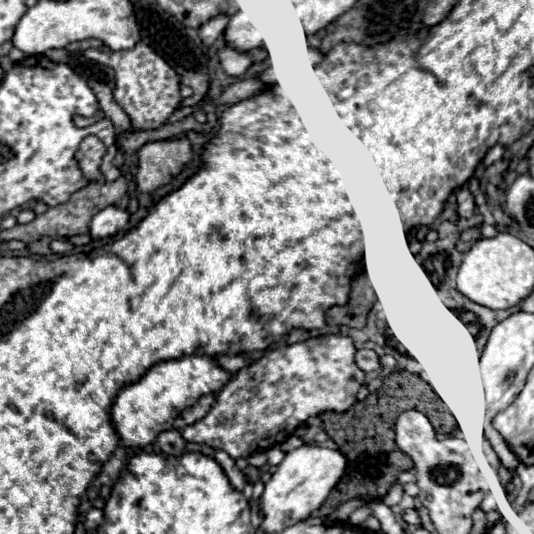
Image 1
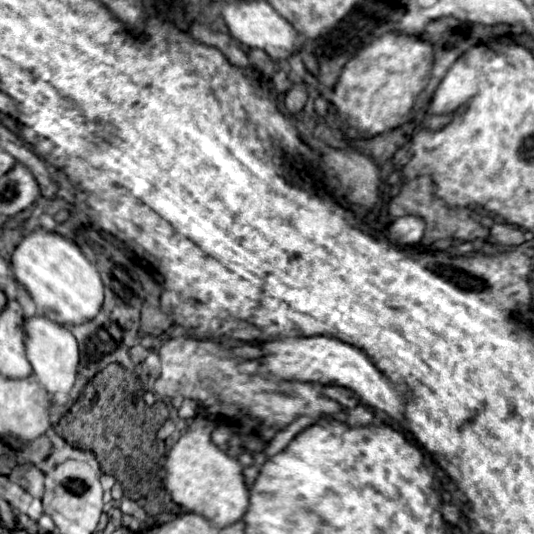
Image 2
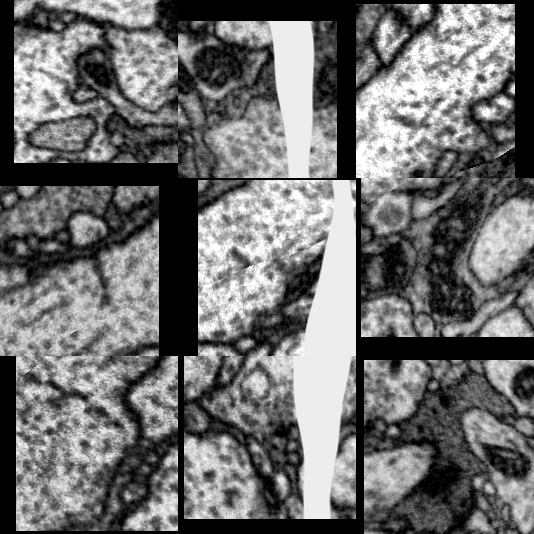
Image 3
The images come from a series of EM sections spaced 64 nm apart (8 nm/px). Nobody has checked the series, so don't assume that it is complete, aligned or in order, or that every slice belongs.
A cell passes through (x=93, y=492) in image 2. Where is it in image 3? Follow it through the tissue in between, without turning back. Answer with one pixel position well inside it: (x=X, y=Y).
(x=524, y=476)

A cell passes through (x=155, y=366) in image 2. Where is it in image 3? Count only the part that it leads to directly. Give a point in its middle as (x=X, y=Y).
(x=425, y=326)

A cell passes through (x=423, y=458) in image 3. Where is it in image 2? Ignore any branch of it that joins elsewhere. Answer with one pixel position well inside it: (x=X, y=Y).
(x=204, y=481)

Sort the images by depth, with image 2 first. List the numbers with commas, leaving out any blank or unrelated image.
2, 1, 3

